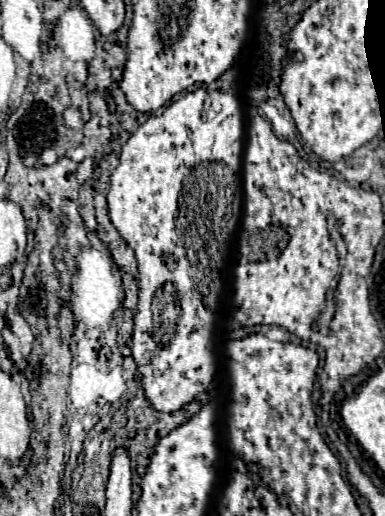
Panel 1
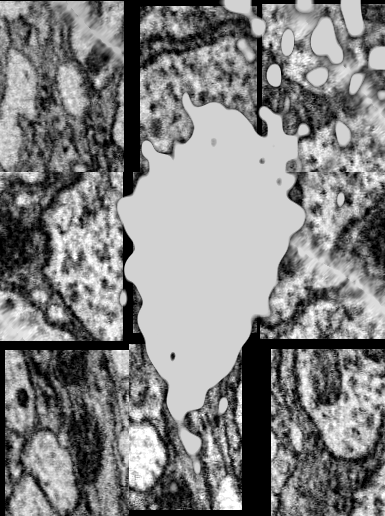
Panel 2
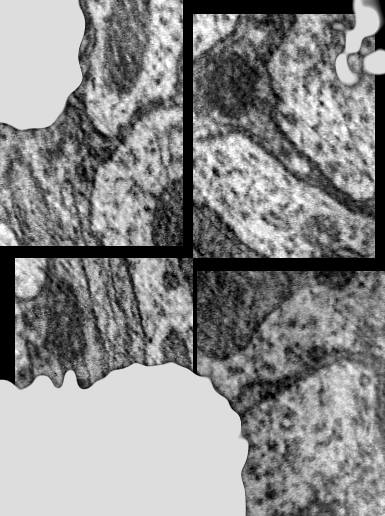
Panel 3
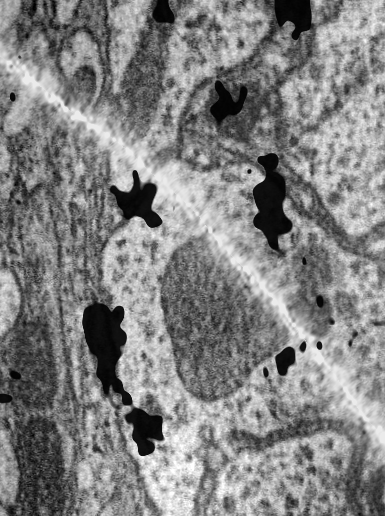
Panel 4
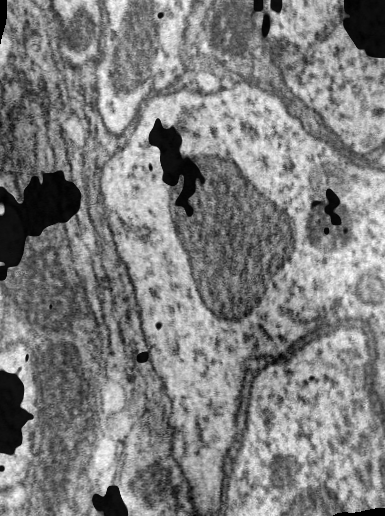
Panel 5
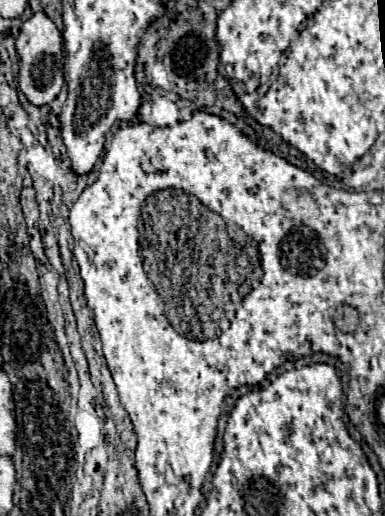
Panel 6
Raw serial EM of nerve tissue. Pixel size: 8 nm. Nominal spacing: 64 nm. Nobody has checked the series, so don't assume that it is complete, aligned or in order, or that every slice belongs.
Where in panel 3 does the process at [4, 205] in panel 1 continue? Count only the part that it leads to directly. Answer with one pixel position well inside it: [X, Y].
[22, 263]

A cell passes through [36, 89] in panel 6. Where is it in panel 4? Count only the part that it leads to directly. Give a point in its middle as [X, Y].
[81, 62]

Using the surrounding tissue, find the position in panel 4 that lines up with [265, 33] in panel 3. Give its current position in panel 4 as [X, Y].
[291, 65]

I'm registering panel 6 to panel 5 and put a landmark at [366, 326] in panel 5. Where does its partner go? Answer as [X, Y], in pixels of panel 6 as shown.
[341, 355]

